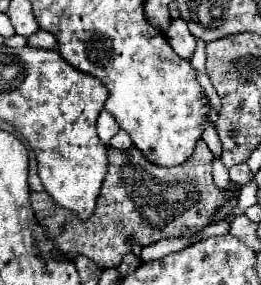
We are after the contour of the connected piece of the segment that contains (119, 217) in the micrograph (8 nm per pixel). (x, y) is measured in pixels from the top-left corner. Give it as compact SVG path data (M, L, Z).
M204 140L198 142L194 156L174 168L150 164L136 148L118 152L108 148L110 168L102 184L92 220L80 220L74 212L54 204L46 192L32 192L36 220L46 228L48 238L66 258L86 256L100 268L118 268L130 246L148 246L162 238L192 236L210 224L212 214L226 200L212 182L213 155Z

